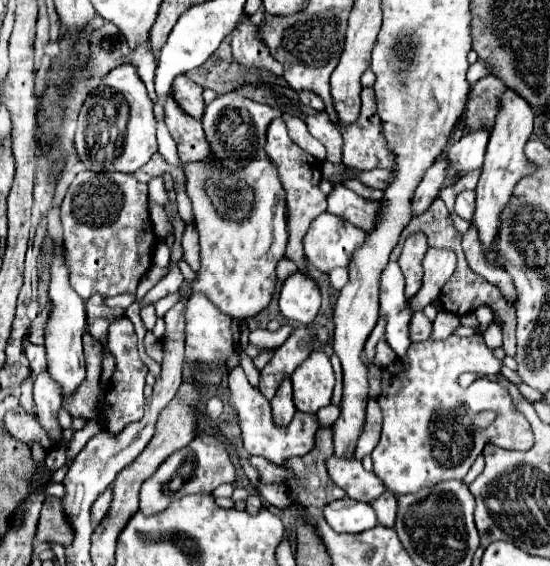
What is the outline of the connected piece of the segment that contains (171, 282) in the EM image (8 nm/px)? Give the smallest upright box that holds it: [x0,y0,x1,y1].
[139,268,183,308]

